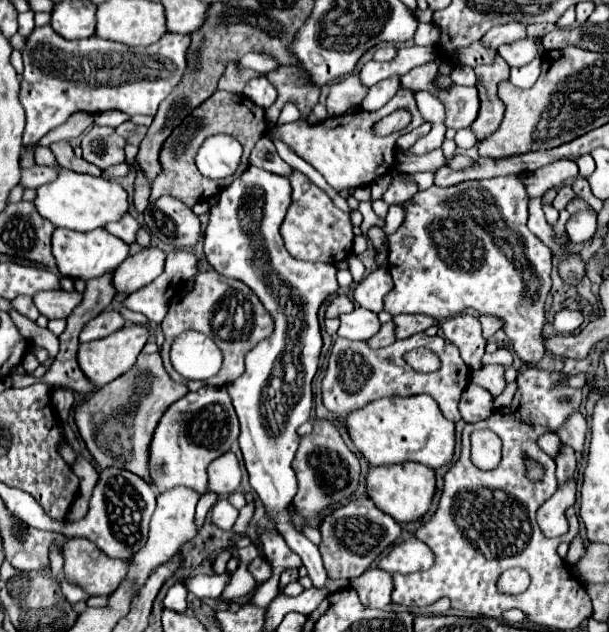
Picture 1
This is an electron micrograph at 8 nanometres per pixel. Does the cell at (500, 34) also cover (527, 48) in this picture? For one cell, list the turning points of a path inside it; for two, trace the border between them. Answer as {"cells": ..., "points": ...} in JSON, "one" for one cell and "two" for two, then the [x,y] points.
{"cells":"two","points":[[497,50],[500,46],[516,43],[517,41],[520,41],[521,39],[526,39],[528,37]]}

